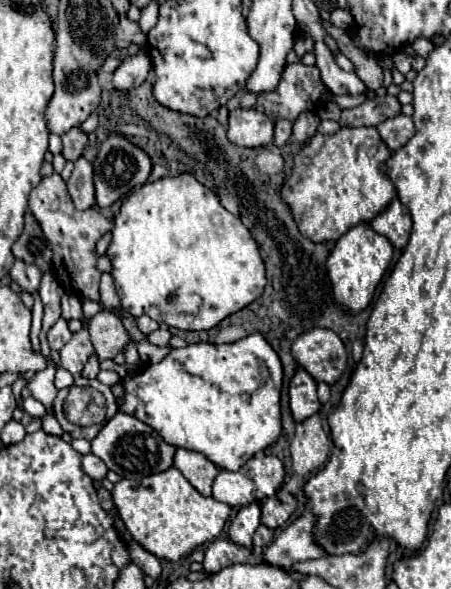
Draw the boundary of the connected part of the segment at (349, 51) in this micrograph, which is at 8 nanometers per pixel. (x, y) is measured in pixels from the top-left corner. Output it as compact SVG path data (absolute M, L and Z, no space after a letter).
M325 22L325 28L327 32L337 40L337 46L341 50L341 54L345 54L353 64L355 64L355 74L375 92L383 86L383 68L379 66L377 60L369 58L365 52L361 52L353 42L351 38L347 36L347 32L343 28L337 28L337 26L331 26L329 22Z

